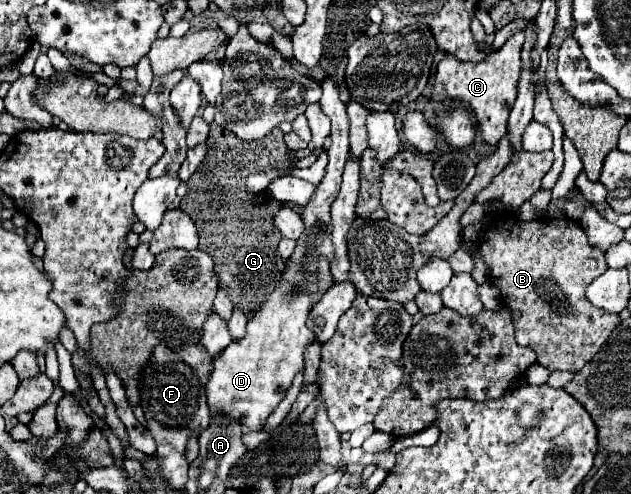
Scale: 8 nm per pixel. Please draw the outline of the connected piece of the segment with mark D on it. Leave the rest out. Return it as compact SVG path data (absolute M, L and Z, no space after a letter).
M326 258L318 262L318 280L320 292L308 294L298 292L290 298L282 298L280 288L276 288L268 302L260 308L258 314L248 322L246 336L238 342L232 342L220 358L214 358L214 372L206 384L210 414L222 414L236 418L244 430L262 430L266 418L274 412L280 400L284 400L286 390L290 388L294 376L304 368L304 350L314 340L312 330L306 328L306 318L314 302L332 286L330 264Z

